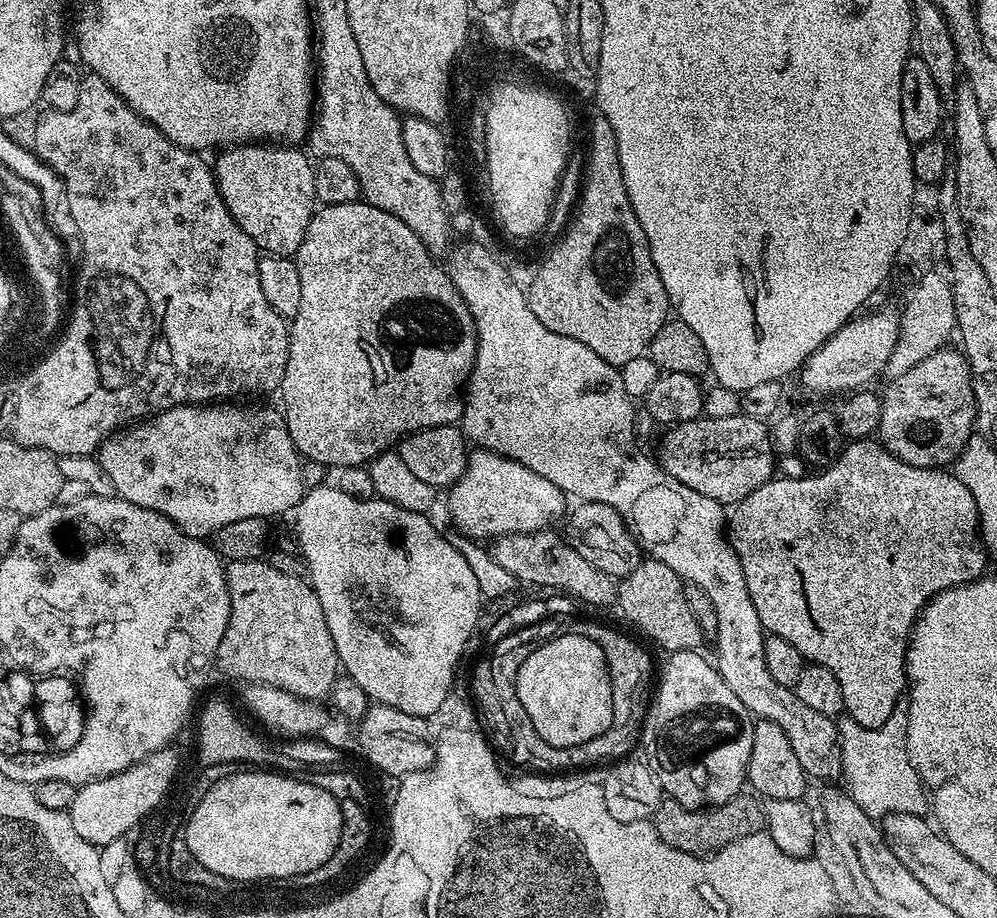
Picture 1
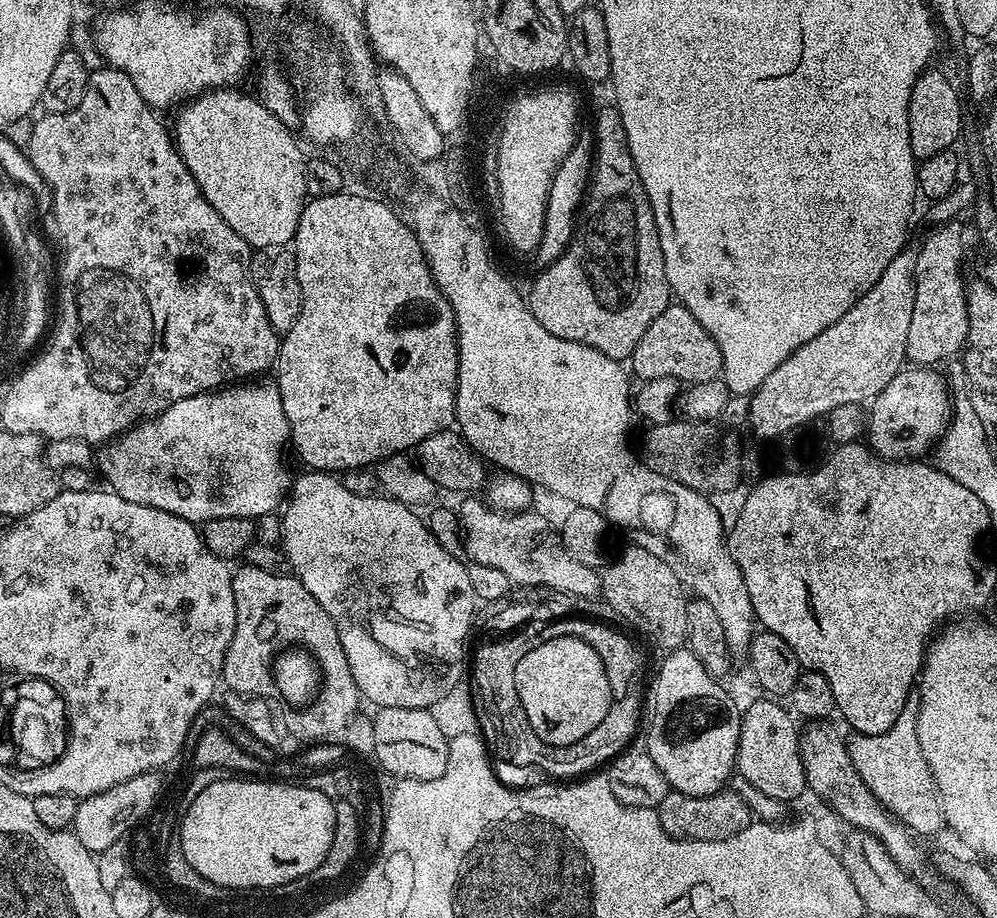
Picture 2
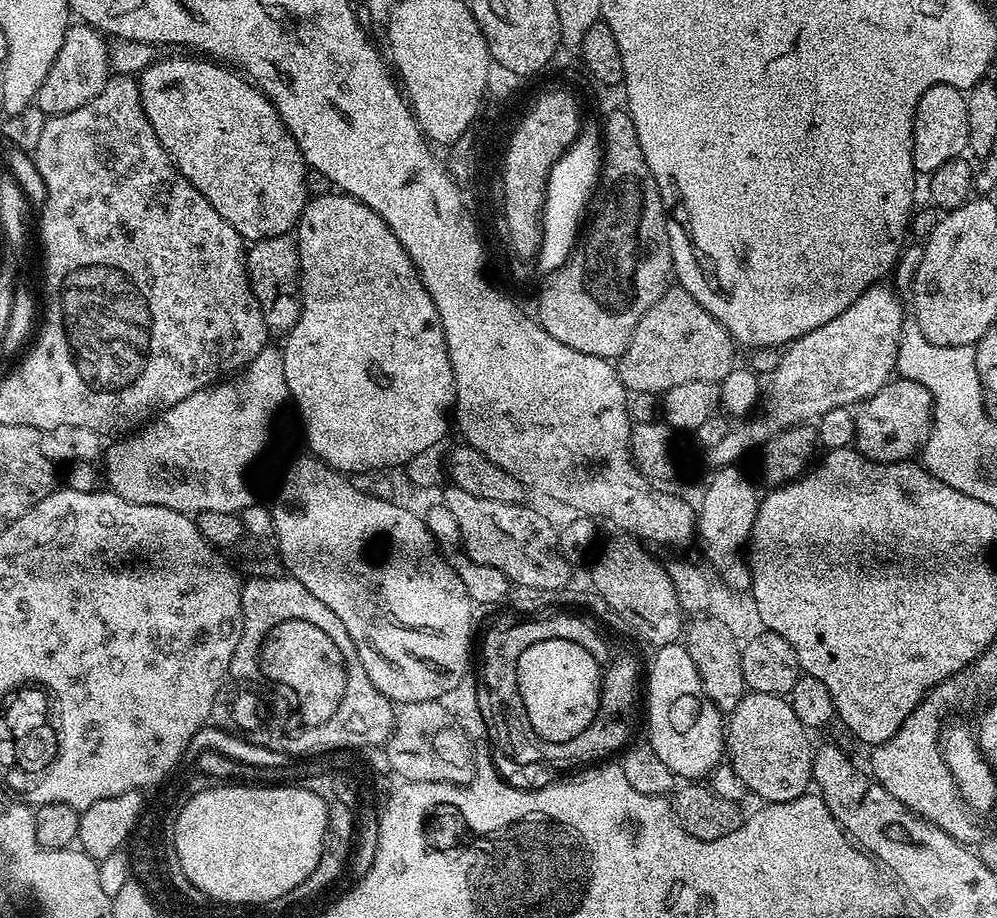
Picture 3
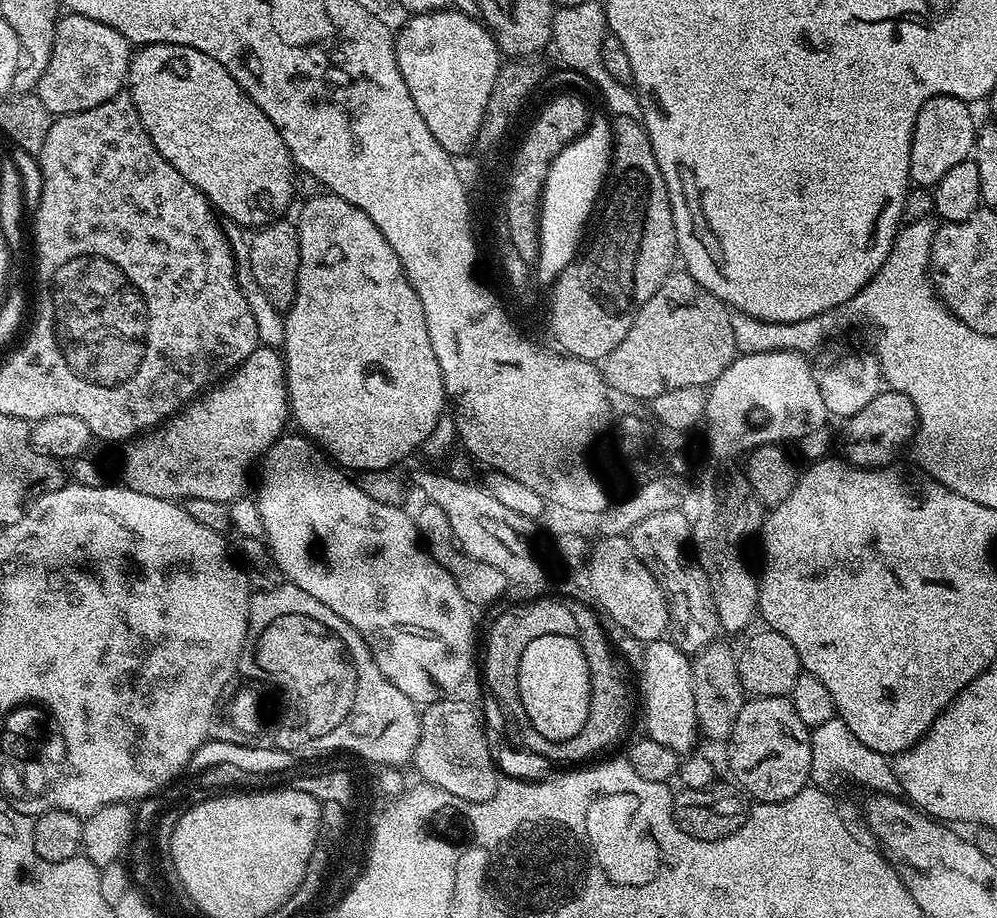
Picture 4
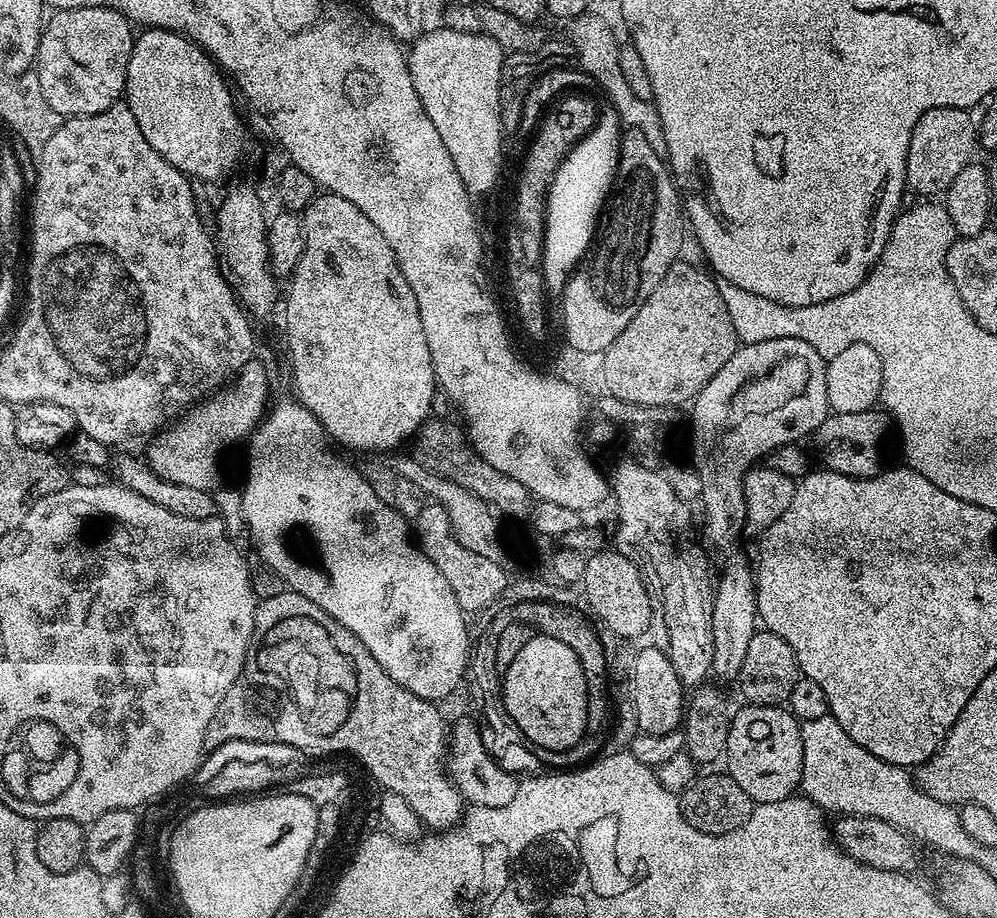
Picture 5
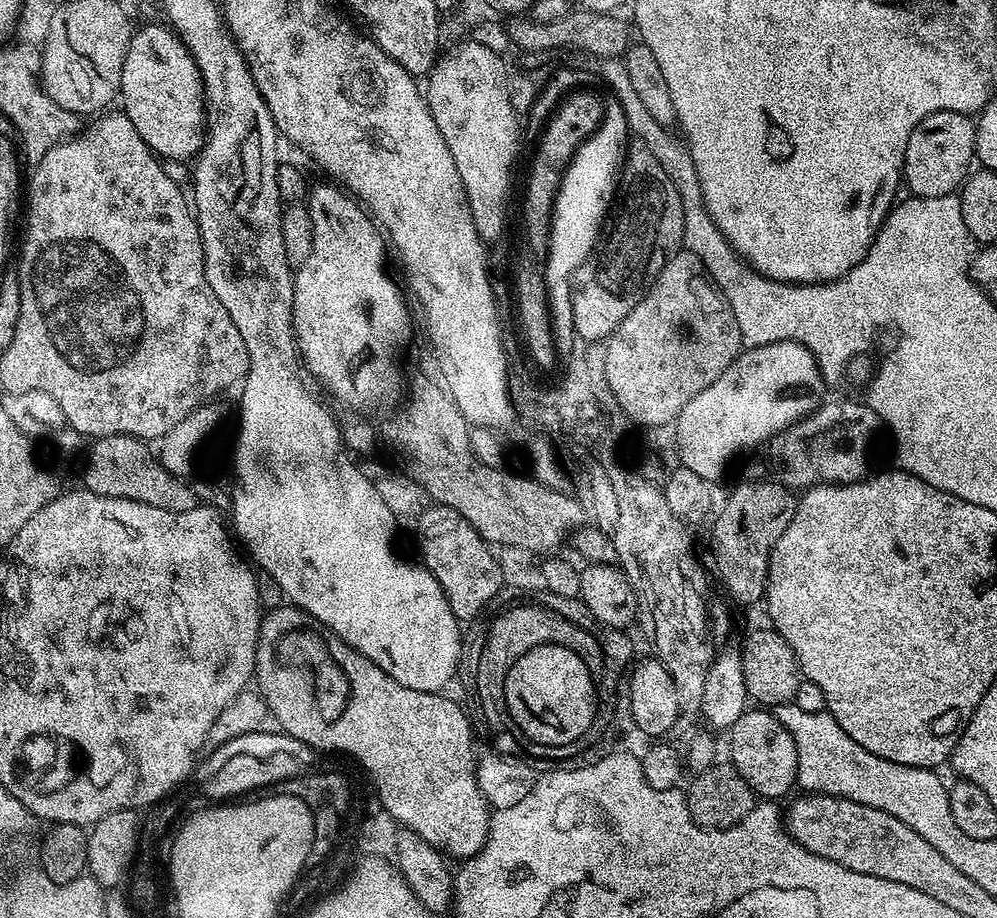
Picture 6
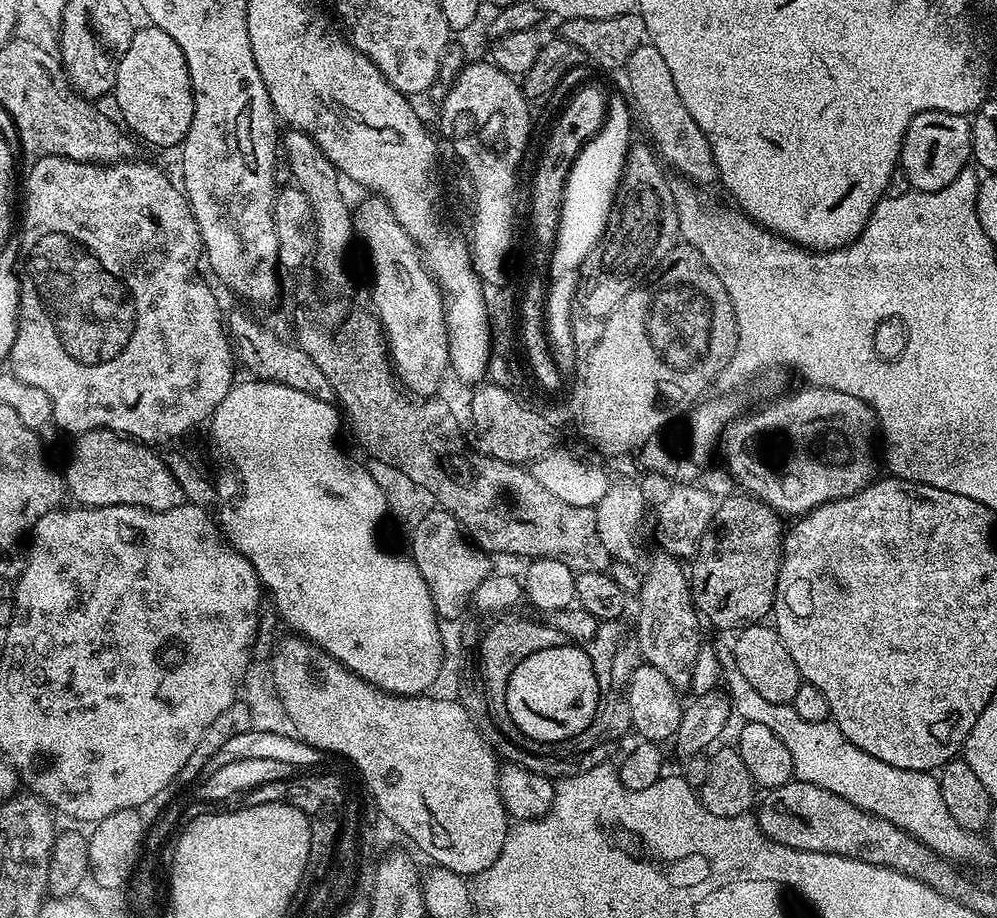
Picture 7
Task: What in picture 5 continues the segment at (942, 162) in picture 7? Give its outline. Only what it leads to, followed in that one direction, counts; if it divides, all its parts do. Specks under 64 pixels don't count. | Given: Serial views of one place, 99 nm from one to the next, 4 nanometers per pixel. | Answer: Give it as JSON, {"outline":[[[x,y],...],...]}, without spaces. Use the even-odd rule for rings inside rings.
{"outline":[[[935,108],[926,110],[922,118],[918,118],[918,126],[914,126],[914,134],[910,138],[908,165],[906,166],[906,184],[920,195],[920,198],[940,198],[944,191],[954,182],[954,177],[962,171],[962,166],[973,163],[972,151],[978,148],[978,124],[973,113],[962,108]]]}

